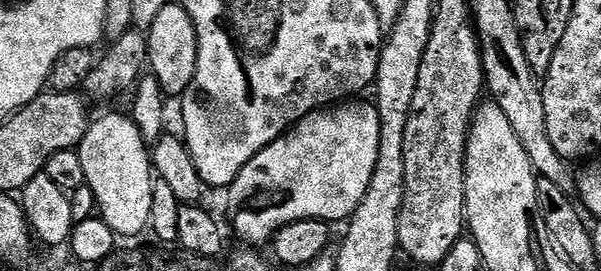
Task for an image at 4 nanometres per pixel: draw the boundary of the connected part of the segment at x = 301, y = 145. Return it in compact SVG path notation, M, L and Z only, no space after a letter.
M350 100L345 104L335 104L329 108L314 111L307 118L302 118L296 125L290 127L286 133L281 134L275 142L268 144L260 151L255 158L248 160L248 164L236 176L236 180L228 188L230 194L230 222L234 225L234 230L238 233L239 243L249 244L251 247L261 247L261 242L269 243L273 239L275 232L293 222L315 218L321 222L337 224L338 221L349 219L351 214L356 212L360 200L364 200L364 192L368 192L368 180L372 180L372 168L376 168L376 156L380 152L380 116L378 109L369 101Z

